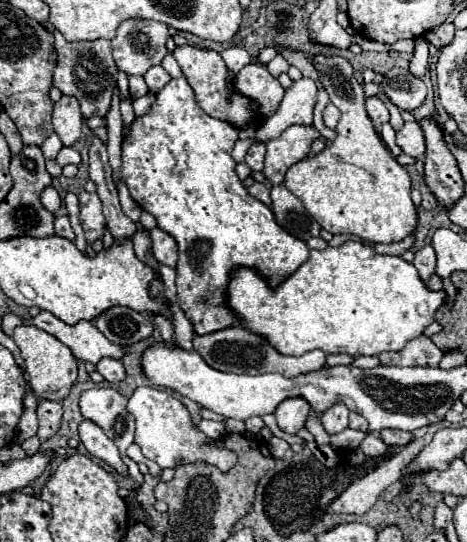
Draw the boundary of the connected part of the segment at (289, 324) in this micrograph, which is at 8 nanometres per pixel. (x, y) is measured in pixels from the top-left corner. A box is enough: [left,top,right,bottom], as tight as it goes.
[227,241,447,357]

